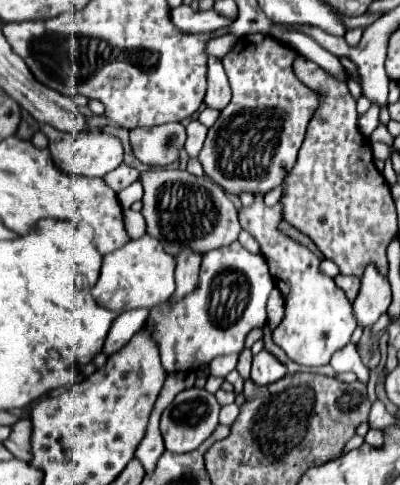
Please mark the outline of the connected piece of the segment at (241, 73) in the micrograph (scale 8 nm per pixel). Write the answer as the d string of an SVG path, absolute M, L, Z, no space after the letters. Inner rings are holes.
M247 35L239 37L235 47L223 57L223 67L231 83L233 99L227 109L223 109L217 123L209 129L203 149L199 153L199 161L205 169L205 175L221 185L227 193L267 193L283 183L285 175L297 161L305 129L309 125L311 113L315 111L315 105L319 103L319 97L295 77L291 67L295 55L297 53L289 45L283 45L271 35Z

